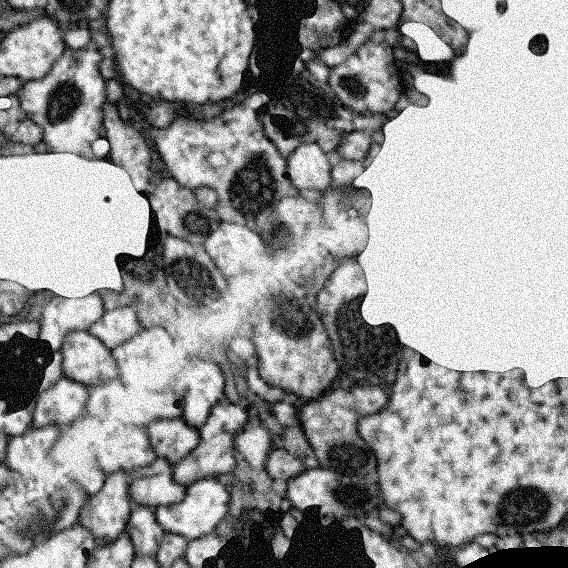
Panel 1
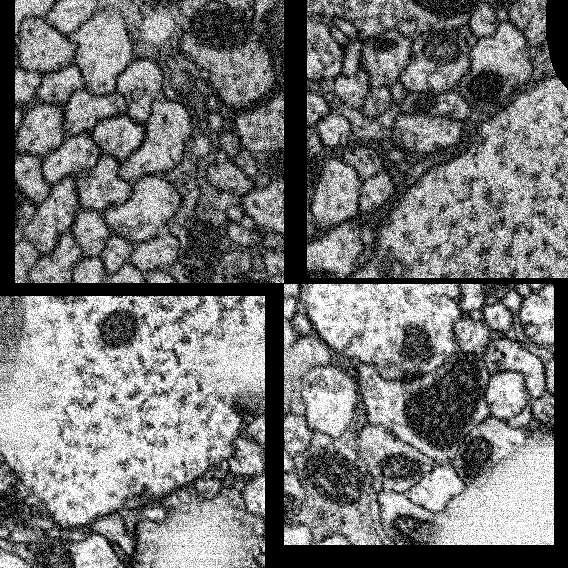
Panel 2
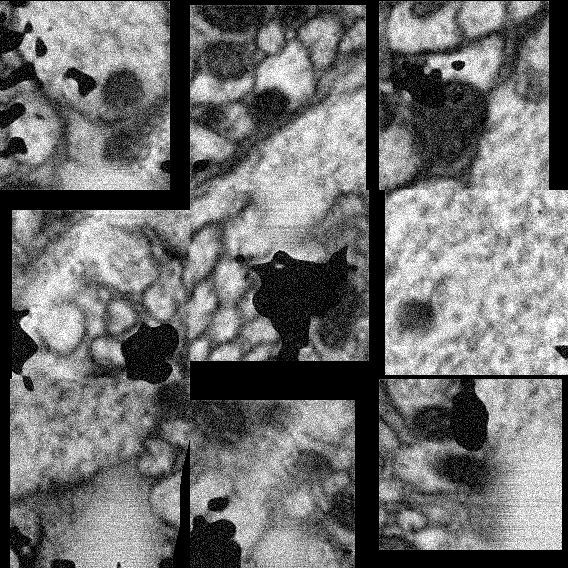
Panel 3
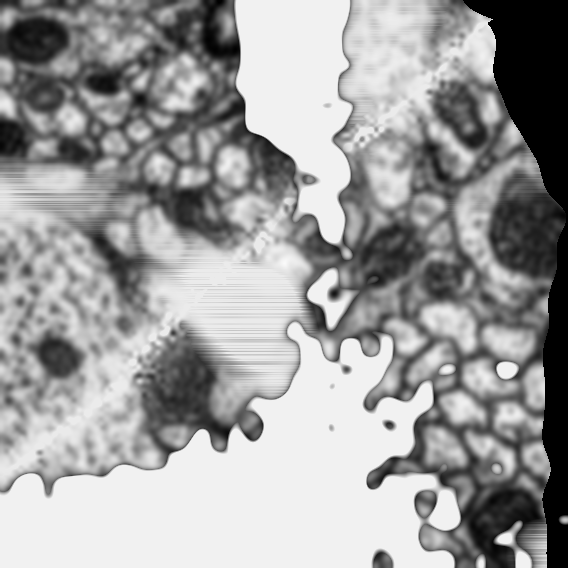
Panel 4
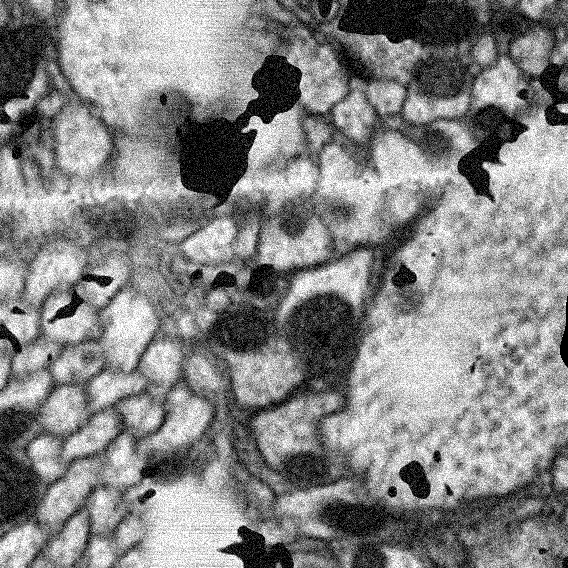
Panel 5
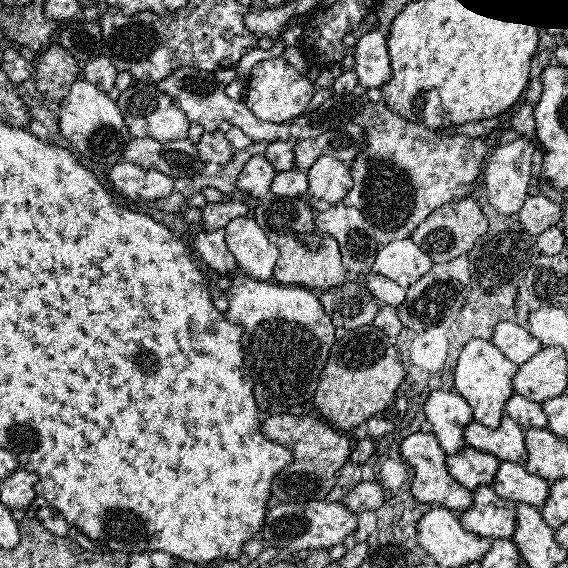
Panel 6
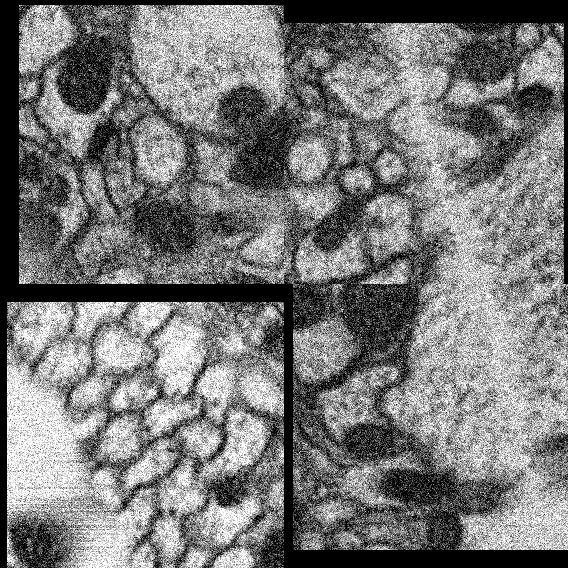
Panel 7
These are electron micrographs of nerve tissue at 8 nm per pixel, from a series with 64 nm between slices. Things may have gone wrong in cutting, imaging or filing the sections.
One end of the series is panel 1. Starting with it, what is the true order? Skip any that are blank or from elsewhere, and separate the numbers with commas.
1, 6, 4, 2, 3, 7, 5

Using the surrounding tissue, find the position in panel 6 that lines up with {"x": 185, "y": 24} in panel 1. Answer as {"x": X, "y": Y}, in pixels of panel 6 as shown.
{"x": 460, "y": 42}

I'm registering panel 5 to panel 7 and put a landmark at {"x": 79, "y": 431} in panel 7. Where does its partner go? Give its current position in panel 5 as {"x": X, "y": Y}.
{"x": 18, "y": 401}

